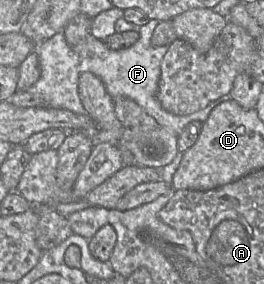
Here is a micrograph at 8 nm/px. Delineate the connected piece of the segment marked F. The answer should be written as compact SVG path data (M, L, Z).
M150 19L149 22L138 27L138 40L124 50L111 50L104 41L98 40L92 34L86 41L73 50L67 43L62 32L55 34L50 39L36 45L35 52L40 64L40 78L28 88L26 92L39 96L44 107L66 109L75 114L89 115L83 106L79 91L79 75L83 72L91 72L104 83L108 94L114 100L116 97L126 97L135 101L144 111L152 116L157 123L179 136L185 127L193 121L203 121L220 101L231 100L230 93L211 102L204 109L193 114L179 116L166 111L158 100L158 83L161 74L161 62L167 53L169 46L154 47L151 38L160 21Z

